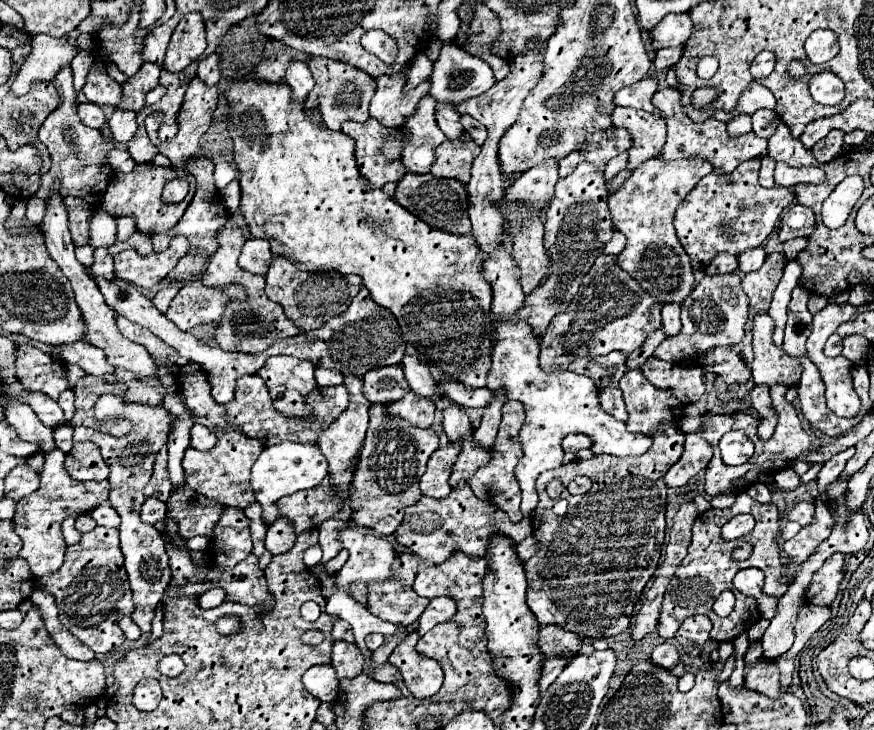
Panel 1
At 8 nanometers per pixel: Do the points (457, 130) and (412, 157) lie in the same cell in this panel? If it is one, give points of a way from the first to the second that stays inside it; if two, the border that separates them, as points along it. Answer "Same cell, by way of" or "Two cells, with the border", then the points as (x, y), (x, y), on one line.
Two cells, with the border (438, 103), (438, 106), (436, 107), (435, 118), (437, 124), (439, 125), (439, 128), (441, 129), (441, 132), (443, 132), (443, 134), (448, 139)

